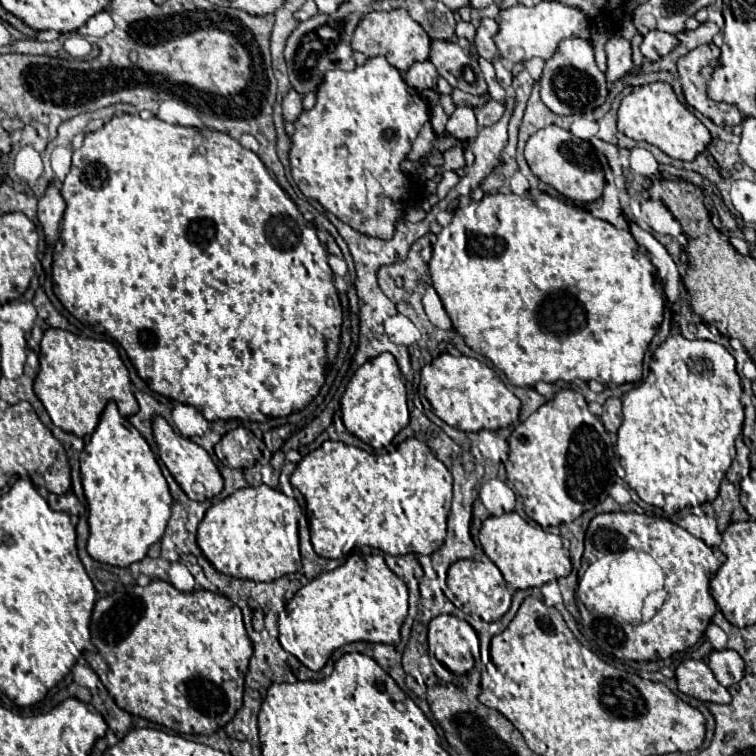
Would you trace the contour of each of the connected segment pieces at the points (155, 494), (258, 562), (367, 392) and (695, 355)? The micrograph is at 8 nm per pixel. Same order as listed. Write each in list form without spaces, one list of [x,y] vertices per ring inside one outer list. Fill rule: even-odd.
[[[115,402],[107,404],[107,408],[101,414],[99,426],[95,428],[89,444],[85,444],[81,452],[81,478],[83,478],[83,490],[85,490],[85,498],[89,506],[91,534],[87,540],[87,552],[91,554],[91,558],[97,562],[121,566],[121,568],[143,560],[147,556],[147,548],[153,542],[161,540],[167,528],[167,522],[171,516],[171,494],[149,444],[131,426],[131,422],[119,414]]]
[[[265,484],[253,488],[237,490],[235,494],[227,496],[225,500],[211,506],[203,518],[203,522],[197,528],[197,544],[207,556],[207,560],[223,574],[237,576],[245,580],[255,582],[271,582],[285,574],[297,572],[301,568],[301,556],[299,556],[299,536],[297,536],[297,522],[299,522],[299,502],[295,498],[285,496],[279,490],[273,490]]]
[[[385,352],[375,360],[363,364],[353,374],[341,398],[341,413],[347,432],[357,436],[365,444],[371,444],[375,450],[387,448],[391,440],[409,424],[407,388],[393,354]]]
[[[671,332],[671,336],[653,352],[649,376],[641,386],[623,396],[623,424],[617,432],[617,454],[625,470],[625,482],[643,502],[659,506],[667,514],[677,514],[689,506],[701,506],[717,498],[719,484],[735,458],[735,440],[743,428],[741,392],[735,358],[717,342],[685,340],[681,334]]]

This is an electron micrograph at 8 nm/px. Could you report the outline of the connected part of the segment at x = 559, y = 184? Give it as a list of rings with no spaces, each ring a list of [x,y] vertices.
[[[551,124],[543,130],[537,130],[525,146],[525,158],[535,176],[551,184],[559,194],[563,194],[565,198],[573,202],[595,202],[603,196],[603,188],[607,182],[605,180],[605,170],[607,170],[605,156],[599,154],[591,146],[591,142],[573,136],[565,128]]]

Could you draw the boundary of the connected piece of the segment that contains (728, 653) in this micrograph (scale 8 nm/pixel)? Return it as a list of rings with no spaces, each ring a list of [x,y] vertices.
[[[713,650],[709,656],[709,668],[713,670],[717,682],[723,684],[725,688],[741,682],[745,674],[743,658],[735,650],[723,650],[723,652]]]

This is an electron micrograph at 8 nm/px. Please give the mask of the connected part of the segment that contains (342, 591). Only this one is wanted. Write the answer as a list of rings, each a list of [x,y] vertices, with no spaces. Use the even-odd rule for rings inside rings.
[[[351,554],[345,564],[339,568],[325,572],[305,584],[293,600],[286,604],[287,607],[278,616],[278,640],[289,654],[299,658],[307,668],[321,670],[329,660],[331,652],[339,646],[351,642],[381,642],[381,644],[397,644],[399,642],[399,628],[407,618],[407,586],[399,576],[395,576],[389,566],[385,564],[381,554]]]

